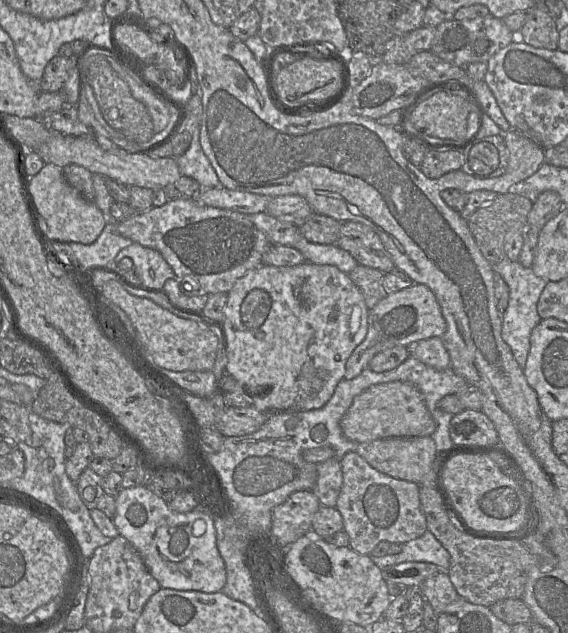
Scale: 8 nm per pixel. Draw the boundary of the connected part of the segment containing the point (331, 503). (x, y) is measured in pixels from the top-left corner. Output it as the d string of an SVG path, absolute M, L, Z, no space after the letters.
M331 457L317 464L317 478L312 492L322 506L335 508L342 482L340 462Z

